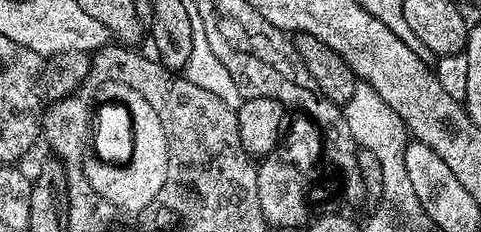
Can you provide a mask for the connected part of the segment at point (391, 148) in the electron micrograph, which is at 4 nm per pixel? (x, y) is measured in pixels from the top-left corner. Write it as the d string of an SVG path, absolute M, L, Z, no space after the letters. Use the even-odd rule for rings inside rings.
M363 84L357 85L354 96L342 107L346 124L350 124L350 136L354 136L357 147L362 150L374 152L378 156L378 161L382 163L382 198L385 198L392 206L404 206L414 199L414 187L410 184L410 175L406 172L406 160L404 153L410 141L410 135L404 122L374 92L374 88Z

